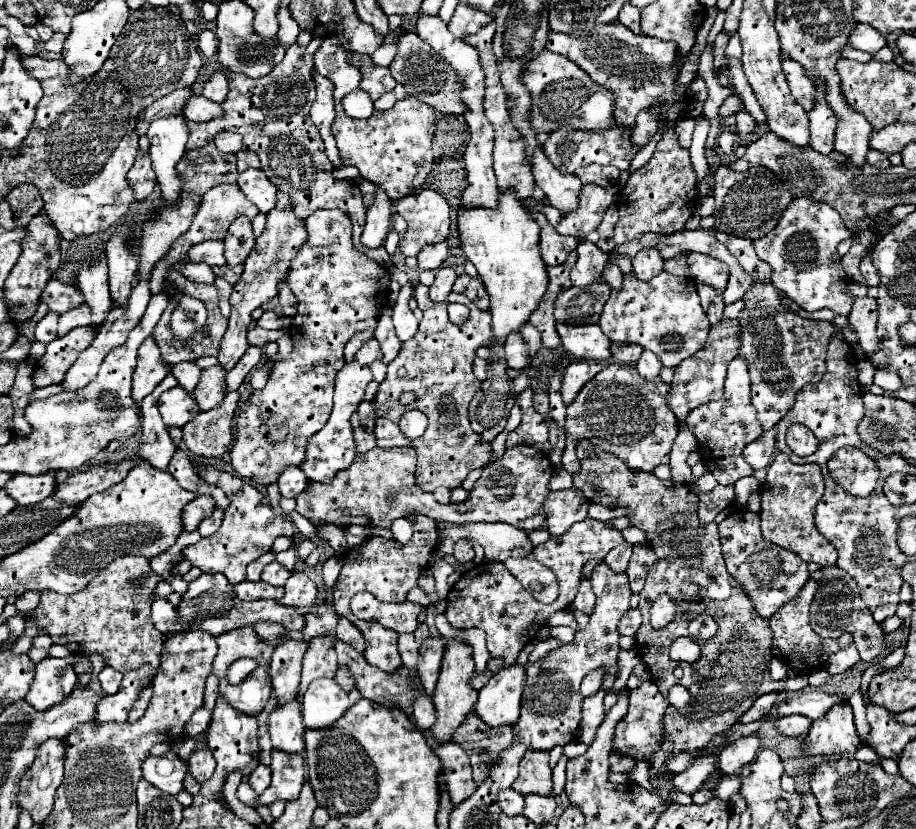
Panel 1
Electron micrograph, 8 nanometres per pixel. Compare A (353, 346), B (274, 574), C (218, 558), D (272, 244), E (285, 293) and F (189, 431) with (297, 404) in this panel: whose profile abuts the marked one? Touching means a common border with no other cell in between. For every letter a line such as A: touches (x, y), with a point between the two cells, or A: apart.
A: touches (350, 339)
B: apart
C: touches (249, 479)
D: touches (298, 249)
E: touches (293, 295)
F: touches (234, 438)

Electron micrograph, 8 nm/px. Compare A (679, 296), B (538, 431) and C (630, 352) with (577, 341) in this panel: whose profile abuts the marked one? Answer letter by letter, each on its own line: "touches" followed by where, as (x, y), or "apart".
A: touches (604, 333)
B: apart
C: touches (611, 352)

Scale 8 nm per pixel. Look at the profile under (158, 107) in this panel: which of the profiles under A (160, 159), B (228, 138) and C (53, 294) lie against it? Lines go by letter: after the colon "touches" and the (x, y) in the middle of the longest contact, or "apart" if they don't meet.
A: touches (160, 117)
B: apart
C: apart

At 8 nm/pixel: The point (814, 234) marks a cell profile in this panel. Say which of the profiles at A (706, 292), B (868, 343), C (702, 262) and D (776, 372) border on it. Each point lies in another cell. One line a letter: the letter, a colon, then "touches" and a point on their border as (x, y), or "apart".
A: apart
B: touches (851, 307)
C: apart
D: touches (768, 264)

